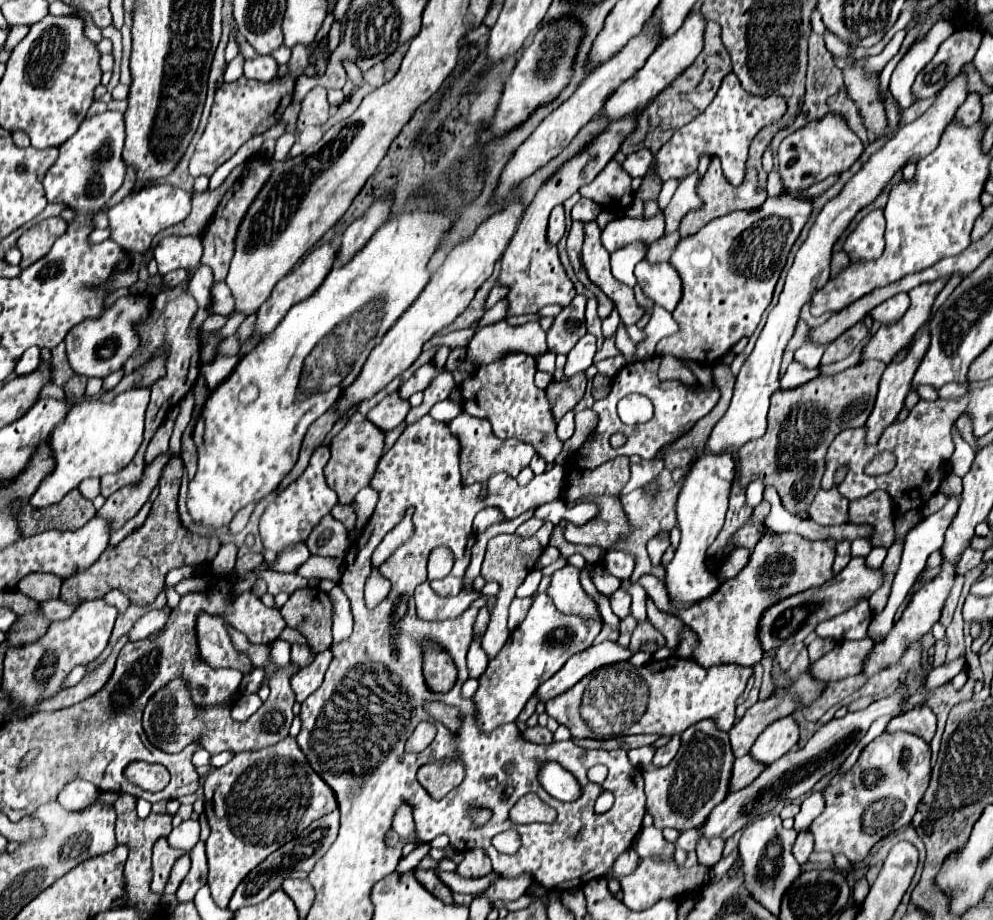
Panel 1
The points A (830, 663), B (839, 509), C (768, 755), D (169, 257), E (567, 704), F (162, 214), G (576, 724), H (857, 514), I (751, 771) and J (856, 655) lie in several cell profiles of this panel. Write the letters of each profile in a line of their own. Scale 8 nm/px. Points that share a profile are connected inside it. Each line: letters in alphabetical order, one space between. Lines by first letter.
A J
B
C
D
E G
F
H
I

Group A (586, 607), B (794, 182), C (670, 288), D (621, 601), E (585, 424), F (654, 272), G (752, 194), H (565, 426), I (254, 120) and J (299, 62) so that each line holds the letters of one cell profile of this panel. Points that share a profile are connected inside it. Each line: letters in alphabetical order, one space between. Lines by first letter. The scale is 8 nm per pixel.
A
B
C F
D
E
G
H
I J

